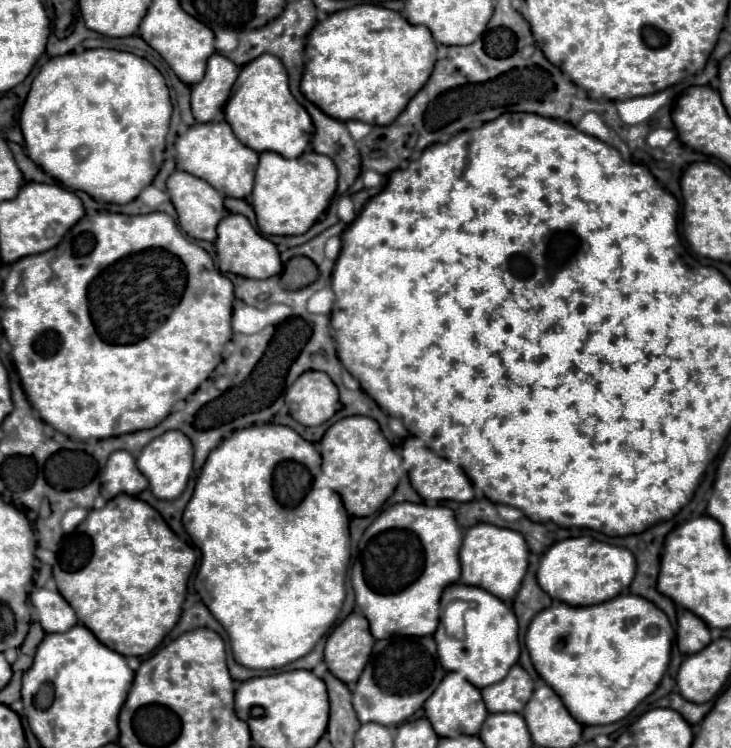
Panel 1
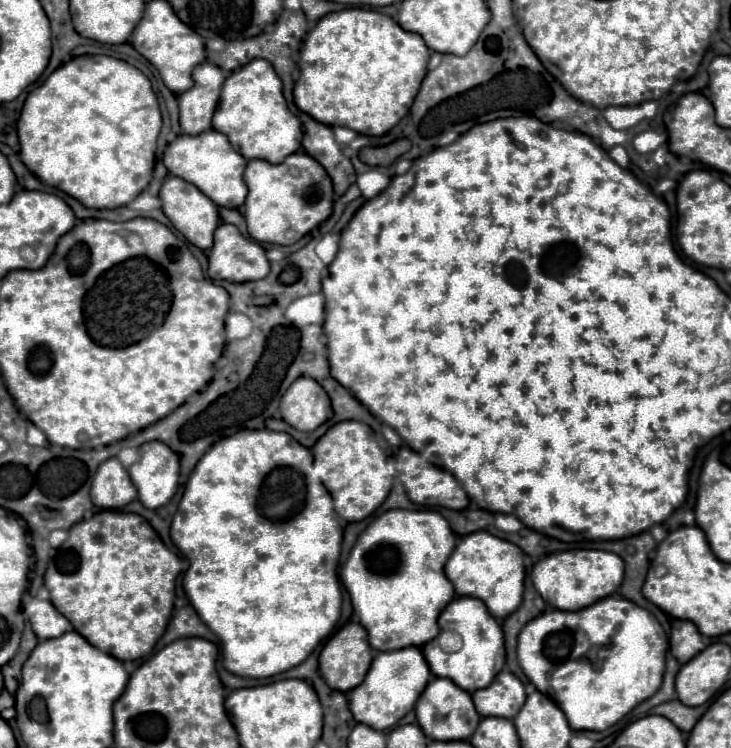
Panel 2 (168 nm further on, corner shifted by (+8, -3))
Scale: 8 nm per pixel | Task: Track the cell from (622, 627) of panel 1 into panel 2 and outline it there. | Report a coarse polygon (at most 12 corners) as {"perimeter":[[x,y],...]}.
{"perimeter":[[624,597],[550,609],[518,661],[574,731],[652,697],[668,637]]}

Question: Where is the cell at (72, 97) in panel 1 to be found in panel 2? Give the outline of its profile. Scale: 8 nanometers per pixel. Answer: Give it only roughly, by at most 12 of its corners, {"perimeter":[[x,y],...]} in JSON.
{"perimeter":[[80,55],[28,93],[20,159],[84,207],[148,187],[160,105]]}

